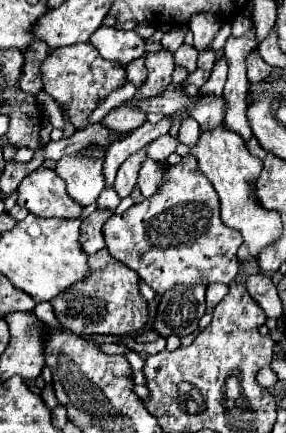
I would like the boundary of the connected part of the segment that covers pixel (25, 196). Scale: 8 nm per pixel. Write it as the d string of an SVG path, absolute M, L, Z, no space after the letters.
M39 167L29 173L21 181L17 193L17 203L21 207L27 207L35 217L79 219L85 209L69 197L65 181L47 167Z

